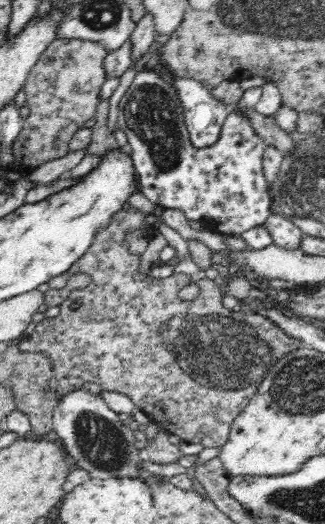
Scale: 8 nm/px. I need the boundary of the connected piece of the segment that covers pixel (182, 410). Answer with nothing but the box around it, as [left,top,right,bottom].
[16,206,304,448]

